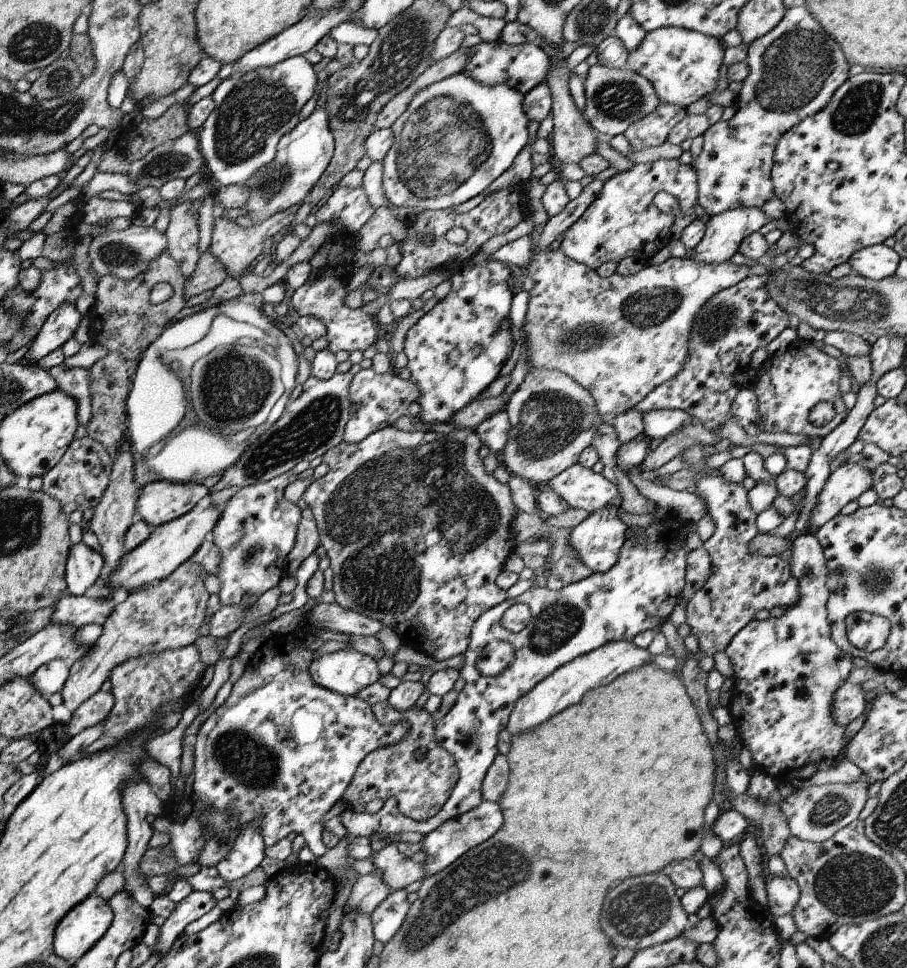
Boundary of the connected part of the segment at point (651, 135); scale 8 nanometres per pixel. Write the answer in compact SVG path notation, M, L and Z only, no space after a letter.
M659 102L649 115L633 122L623 135L634 151L660 146L687 114L687 110L681 106Z

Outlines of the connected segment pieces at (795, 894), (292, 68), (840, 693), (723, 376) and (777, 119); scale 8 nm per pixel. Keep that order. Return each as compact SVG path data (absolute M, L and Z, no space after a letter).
M767 871L764 880L769 911L776 917L788 913L791 915L801 893L798 883L790 875L770 875Z
M304 55L287 58L266 68L238 71L222 80L210 96L215 104L214 110L196 132L205 158L205 169L212 172L212 180L221 186L240 185L272 162L281 138L298 125L298 112L312 96L316 96L316 82L319 82L316 80L316 72Z
M845 682L835 692L831 714L841 727L848 726L860 714L865 713L869 707L866 702L867 690L868 685Z
M749 274L738 284L713 294L694 319L693 329L689 334L689 357L685 365L673 379L658 385L644 400L641 400L636 410L644 414L656 409L680 409L696 417L712 432L725 420L734 417L730 405L742 387L740 382L744 380L744 372L749 369L751 354L758 347L766 348L786 327L790 326L789 314L771 298L769 290L769 284L764 276Z
M799 1L798 4L786 10L782 20L777 22L774 25L774 28L770 29L770 32L767 32L764 36L753 40L749 44L746 62L749 68L749 75L743 80L743 86L741 90L739 90L739 99L735 105L736 112L734 113L734 116L726 122L718 122L710 125L710 128L708 128L708 130L703 134L704 142L702 151L698 158L693 160L692 164L692 167L695 169L697 174L698 202L710 217L723 213L724 211L740 207L754 207L760 209L764 204L766 204L766 202L768 202L768 200L775 198L773 182L771 179L771 168L773 165L772 158L780 137L794 125L802 122L805 118L820 112L830 102L834 92L836 92L836 90L838 90L838 88L848 80L848 77L853 72L853 66L848 64L841 46L825 31L825 28L822 28L822 26L818 24L818 21L813 17L802 1Z

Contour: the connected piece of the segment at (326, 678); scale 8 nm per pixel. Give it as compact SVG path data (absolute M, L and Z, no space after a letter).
M346 648L316 658L310 666L310 674L320 686L352 697L362 688L374 684L381 672L377 659Z

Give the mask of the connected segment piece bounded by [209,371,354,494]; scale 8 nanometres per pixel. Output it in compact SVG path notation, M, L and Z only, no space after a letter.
M352 372L336 374L328 380L320 380L316 377L308 377L308 380L302 385L302 392L294 400L289 402L280 415L280 418L270 428L266 429L253 443L250 443L242 452L238 461L232 466L229 466L220 477L220 480L209 488L209 494L222 490L222 488L244 488L255 484L265 483L275 479L278 475L292 471L292 468L302 462L302 460L314 460L318 456L322 456L331 448L343 441L343 432L348 419L350 418L350 406L352 401L349 397L350 381L354 375Z

